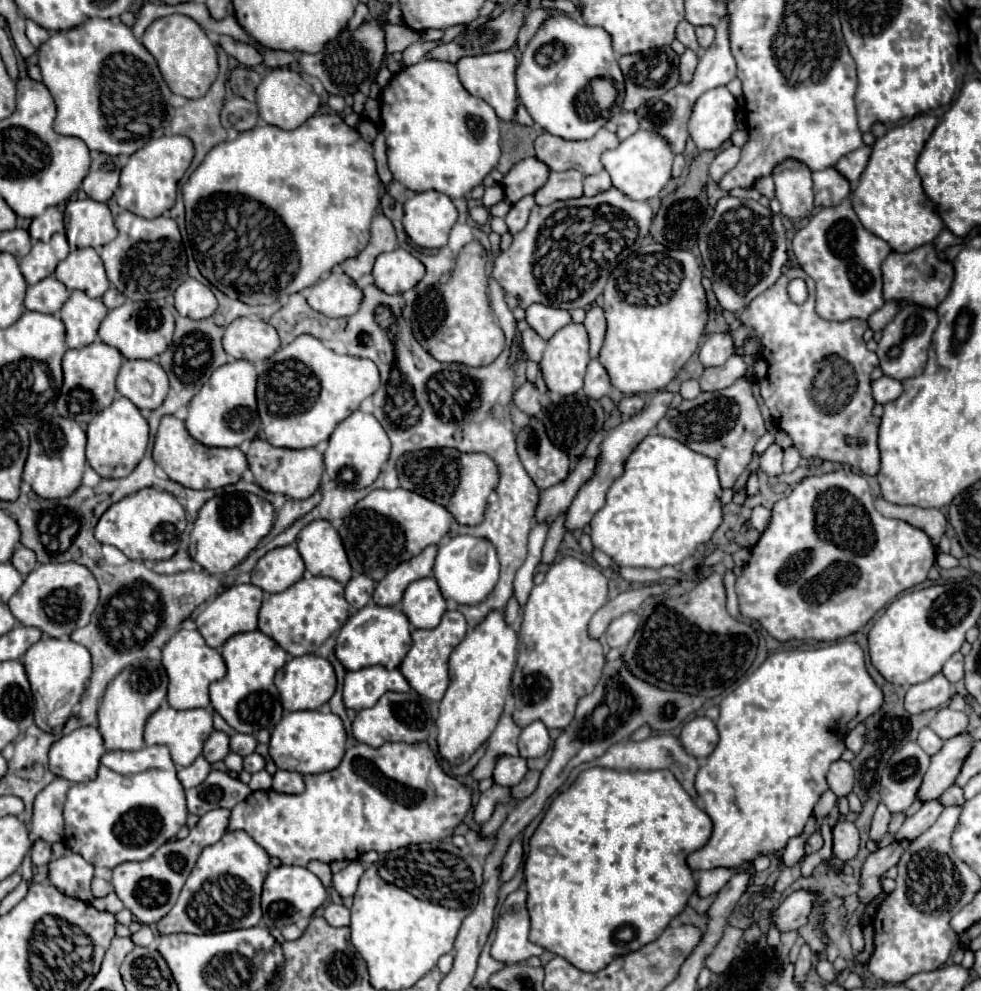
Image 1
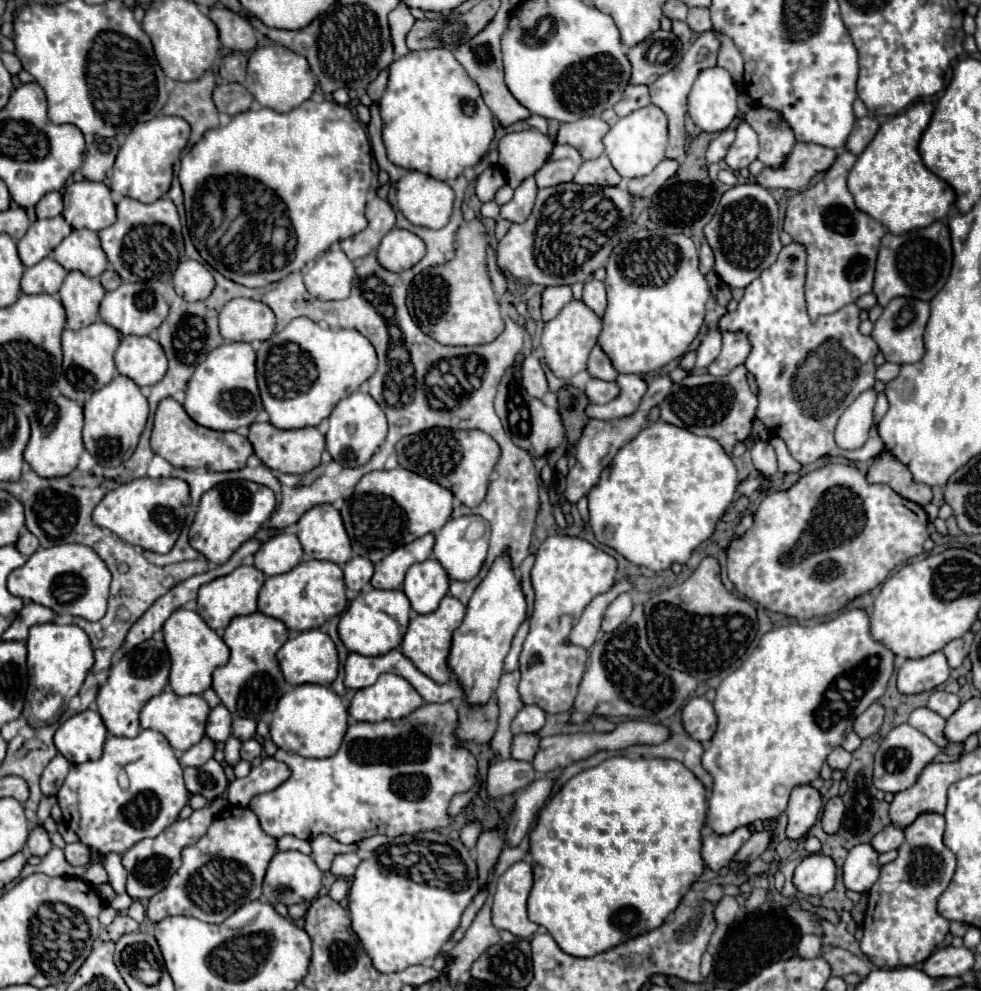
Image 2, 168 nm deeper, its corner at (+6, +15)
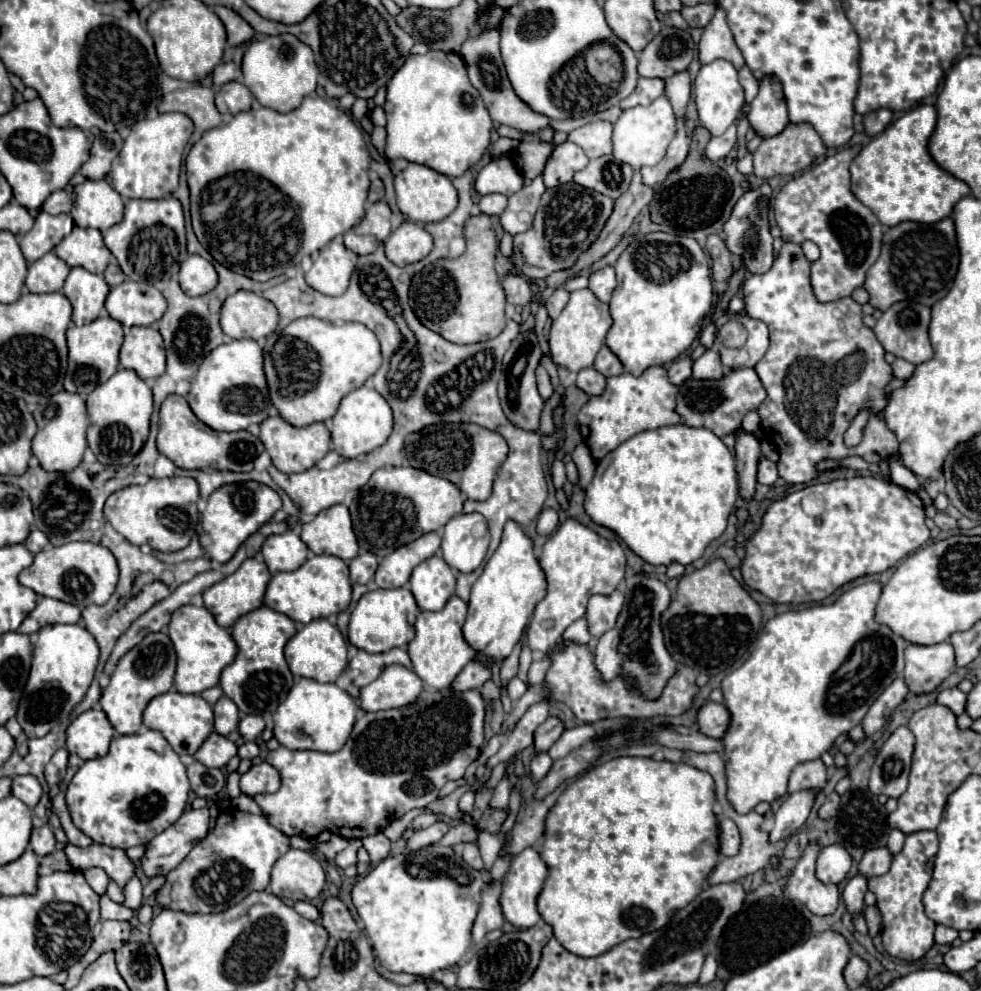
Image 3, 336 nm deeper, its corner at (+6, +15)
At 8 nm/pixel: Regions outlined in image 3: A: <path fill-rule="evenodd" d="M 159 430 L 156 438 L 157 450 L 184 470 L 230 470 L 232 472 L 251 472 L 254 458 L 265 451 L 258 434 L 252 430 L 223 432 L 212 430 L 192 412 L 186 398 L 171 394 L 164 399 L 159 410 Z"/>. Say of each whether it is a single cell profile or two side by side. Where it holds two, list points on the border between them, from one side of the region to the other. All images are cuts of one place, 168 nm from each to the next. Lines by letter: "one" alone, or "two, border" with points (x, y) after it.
A: one

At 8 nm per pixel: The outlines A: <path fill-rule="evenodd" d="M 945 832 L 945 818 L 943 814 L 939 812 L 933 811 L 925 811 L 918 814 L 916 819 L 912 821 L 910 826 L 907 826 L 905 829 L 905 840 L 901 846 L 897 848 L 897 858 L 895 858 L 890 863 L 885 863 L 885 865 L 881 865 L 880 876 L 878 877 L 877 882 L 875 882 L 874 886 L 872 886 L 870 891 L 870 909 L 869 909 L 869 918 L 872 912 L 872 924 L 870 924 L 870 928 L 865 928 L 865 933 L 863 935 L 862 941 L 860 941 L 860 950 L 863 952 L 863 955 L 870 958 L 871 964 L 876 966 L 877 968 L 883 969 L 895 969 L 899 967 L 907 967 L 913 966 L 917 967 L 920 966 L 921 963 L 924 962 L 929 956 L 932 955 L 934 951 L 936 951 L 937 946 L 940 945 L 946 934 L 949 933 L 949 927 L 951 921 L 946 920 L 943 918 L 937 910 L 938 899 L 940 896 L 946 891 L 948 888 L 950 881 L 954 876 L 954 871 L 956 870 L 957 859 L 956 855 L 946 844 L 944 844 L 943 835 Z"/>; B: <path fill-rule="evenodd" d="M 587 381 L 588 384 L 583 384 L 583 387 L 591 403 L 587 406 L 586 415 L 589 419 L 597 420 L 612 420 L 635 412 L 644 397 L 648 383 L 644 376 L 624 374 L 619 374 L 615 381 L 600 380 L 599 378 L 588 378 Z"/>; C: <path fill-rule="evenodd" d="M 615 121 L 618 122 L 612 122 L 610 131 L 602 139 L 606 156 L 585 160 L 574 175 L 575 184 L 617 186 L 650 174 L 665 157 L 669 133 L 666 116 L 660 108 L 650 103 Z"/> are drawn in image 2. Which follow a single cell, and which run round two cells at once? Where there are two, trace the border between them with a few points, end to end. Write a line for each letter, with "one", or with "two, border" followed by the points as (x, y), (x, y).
A: one
B: two, border (615, 381), (618, 385), (619, 393), (613, 399), (605, 403), (591, 403)
C: two, border (606, 155), (613, 169), (623, 181)

